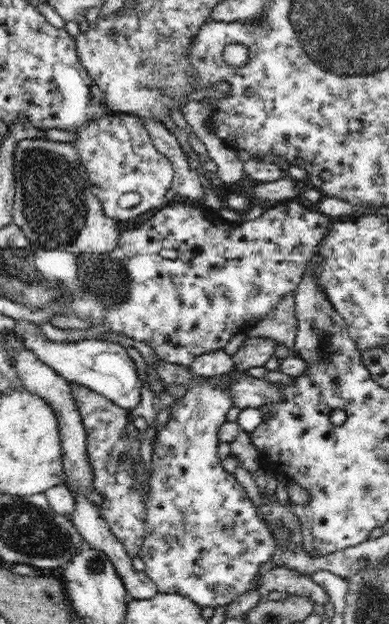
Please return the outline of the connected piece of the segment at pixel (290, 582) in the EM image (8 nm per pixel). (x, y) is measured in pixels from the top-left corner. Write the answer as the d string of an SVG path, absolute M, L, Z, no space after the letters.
M276 566L259 579L261 595L270 591L282 591L296 596L305 596L322 606L330 600L325 589L311 580L309 575L291 570L286 566Z

